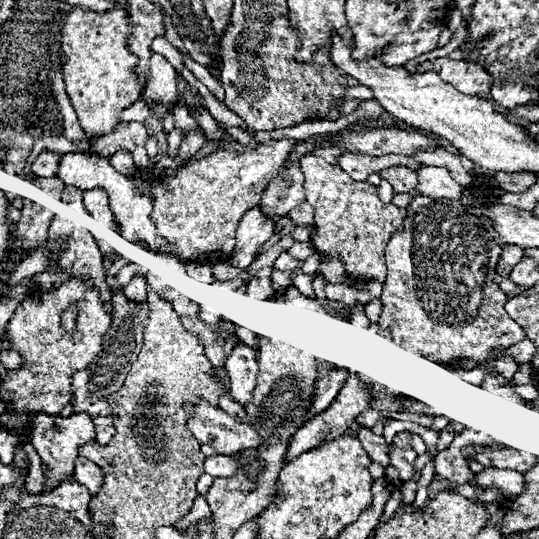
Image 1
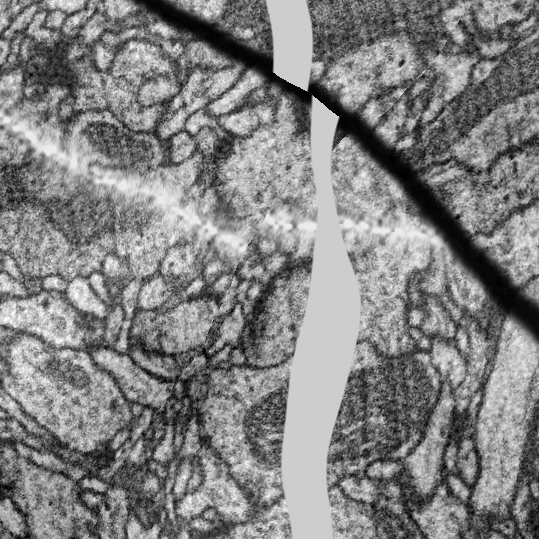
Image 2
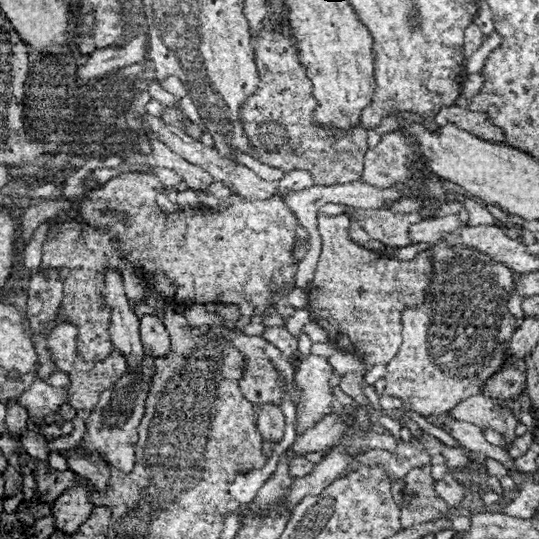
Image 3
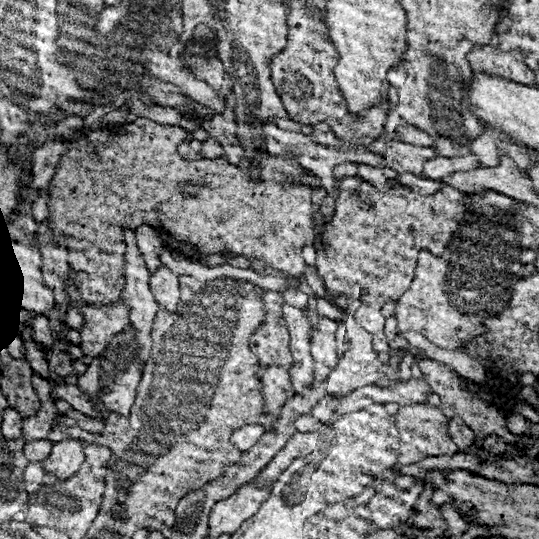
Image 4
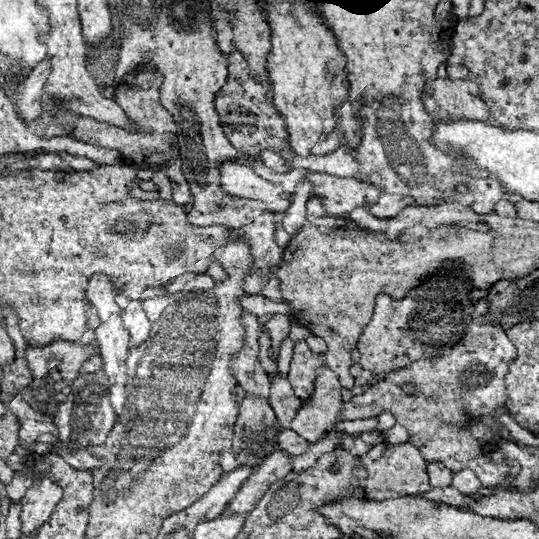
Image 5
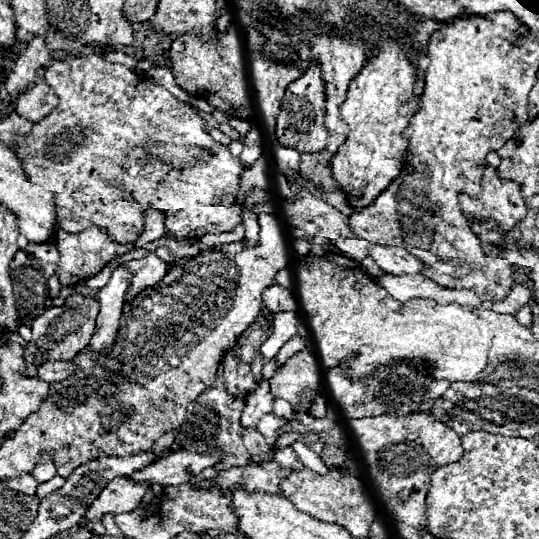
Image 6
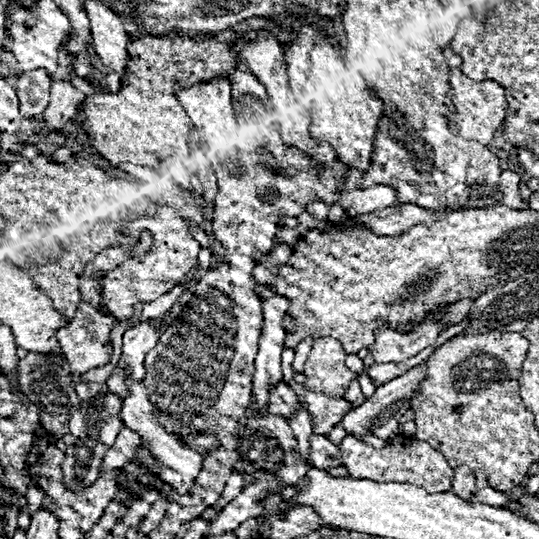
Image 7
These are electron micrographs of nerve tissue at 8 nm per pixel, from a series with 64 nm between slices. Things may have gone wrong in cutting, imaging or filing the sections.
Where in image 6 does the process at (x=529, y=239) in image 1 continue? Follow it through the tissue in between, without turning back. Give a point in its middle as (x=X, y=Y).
(x=401, y=288)

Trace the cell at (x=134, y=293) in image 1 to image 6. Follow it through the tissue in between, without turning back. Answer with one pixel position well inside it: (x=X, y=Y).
(x=149, y=271)

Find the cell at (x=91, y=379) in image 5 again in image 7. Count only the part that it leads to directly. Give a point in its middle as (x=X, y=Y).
(x=96, y=425)

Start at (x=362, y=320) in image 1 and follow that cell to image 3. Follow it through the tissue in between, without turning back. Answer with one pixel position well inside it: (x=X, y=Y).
(x=386, y=402)

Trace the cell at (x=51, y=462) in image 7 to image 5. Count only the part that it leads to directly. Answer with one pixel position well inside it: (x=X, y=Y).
(x=63, y=536)

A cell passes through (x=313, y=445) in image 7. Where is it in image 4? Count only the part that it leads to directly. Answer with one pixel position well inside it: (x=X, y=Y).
(x=305, y=425)

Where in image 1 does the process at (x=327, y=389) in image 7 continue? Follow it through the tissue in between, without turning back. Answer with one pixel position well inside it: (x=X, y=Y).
(x=286, y=366)

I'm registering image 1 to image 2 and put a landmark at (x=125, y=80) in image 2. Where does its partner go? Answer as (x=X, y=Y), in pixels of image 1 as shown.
(x=49, y=348)

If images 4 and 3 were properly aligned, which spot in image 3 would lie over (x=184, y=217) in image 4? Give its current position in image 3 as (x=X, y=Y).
(x=170, y=271)

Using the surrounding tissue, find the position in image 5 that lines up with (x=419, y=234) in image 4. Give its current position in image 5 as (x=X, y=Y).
(x=380, y=271)

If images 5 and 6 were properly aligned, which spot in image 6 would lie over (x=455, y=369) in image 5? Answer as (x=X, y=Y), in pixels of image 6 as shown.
(x=391, y=444)

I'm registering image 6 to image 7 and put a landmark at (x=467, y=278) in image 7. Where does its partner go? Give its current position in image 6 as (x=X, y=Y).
(x=439, y=368)

